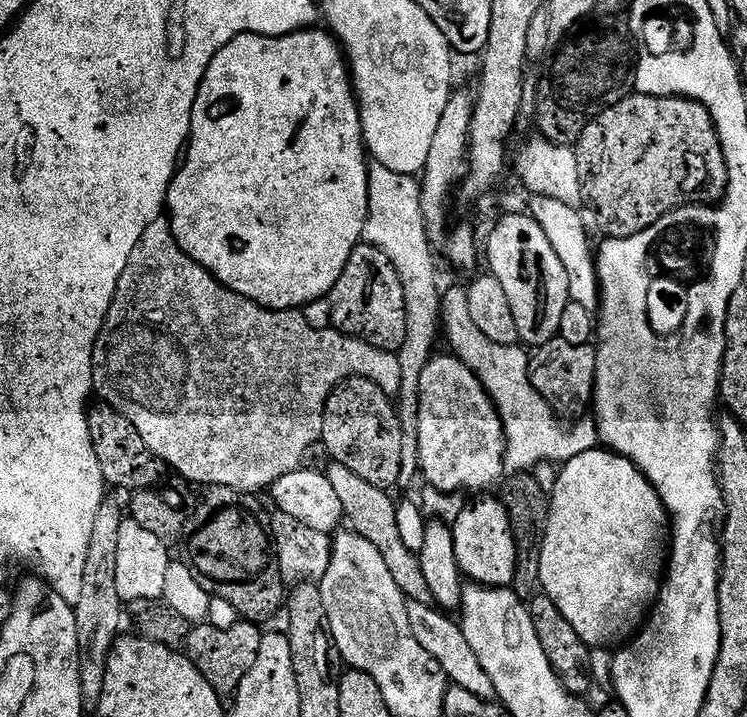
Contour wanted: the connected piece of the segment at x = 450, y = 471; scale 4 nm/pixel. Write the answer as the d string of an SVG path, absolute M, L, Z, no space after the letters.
M440 354L433 355L432 359L428 361L428 365L422 370L422 376L420 378L420 405L416 407L416 415L414 417L414 423L416 423L416 456L420 459L420 472L424 475L424 480L426 483L429 484L432 488L437 488L440 492L476 492L472 494L480 494L483 488L488 488L491 486L492 483L495 482L496 479L499 481L501 477L505 475L504 471L504 427L502 426L502 422L500 421L500 416L496 413L496 406L492 403L491 398L488 396L488 392L482 386L482 382L478 377L469 370L462 361L456 357L454 354L447 354L448 356L440 356Z

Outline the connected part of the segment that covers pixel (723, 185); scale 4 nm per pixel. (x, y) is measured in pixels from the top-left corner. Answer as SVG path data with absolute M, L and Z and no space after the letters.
M684 96L627 97L622 102L610 106L606 111L599 112L593 120L589 120L586 130L582 130L574 147L578 158L578 178L582 182L583 199L592 207L592 212L596 215L601 230L605 232L603 235L613 240L625 240L654 226L654 222L658 222L658 218L670 214L675 208L682 208L689 204L715 205L724 199L724 192L728 188L728 167L712 115L706 110L706 106L702 106L696 100L688 100Z

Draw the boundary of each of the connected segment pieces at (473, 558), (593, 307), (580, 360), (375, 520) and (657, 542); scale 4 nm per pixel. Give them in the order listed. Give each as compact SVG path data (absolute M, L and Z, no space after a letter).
M476 498L473 504L468 504L460 513L456 516L456 521L451 521L450 527L452 529L452 537L454 538L454 558L458 558L458 566L460 567L461 573L471 583L474 584L485 584L487 588L507 588L513 583L515 578L516 568L516 543L514 542L514 534L512 533L512 527L510 526L510 518L508 517L508 511L504 509L503 503L499 499L496 500L480 500L484 498Z
M532 196L530 200L529 215L542 226L554 252L566 267L569 299L581 303L586 310L595 313L599 309L599 279L594 250L590 248L588 232L580 214L579 209L554 198Z
M559 338L539 345L528 361L528 376L534 390L561 418L580 418L589 411L592 394L596 390L596 348L592 344L573 346Z
M335 462L329 465L329 468L326 468L326 475L330 486L334 486L334 491L338 494L338 502L342 502L347 527L362 538L366 538L366 542L370 542L370 546L374 546L374 550L382 554L382 559L386 561L386 567L389 568L390 575L394 577L394 582L398 582L398 586L409 600L432 604L432 595L426 586L426 578L422 575L420 557L417 553L406 550L402 542L402 533L398 530L397 501L391 500L388 497L391 495L385 489L370 486L370 482L358 478L354 470L346 470L346 466Z
M597 446L586 450L586 454L578 454L574 458L564 461L557 474L557 485L550 495L548 505L548 525L544 535L544 545L542 546L542 566L540 570L539 587L543 595L550 597L554 606L562 610L562 615L566 617L566 622L574 626L578 638L586 642L589 649L597 650L603 644L616 644L627 641L635 637L641 631L650 609L656 603L656 597L660 594L660 585L664 579L666 571L666 557L670 552L670 517L664 508L664 503L660 501L660 495L654 490L654 486L640 472L638 466L634 466L632 460L625 456L619 456L617 452L611 451L603 446Z

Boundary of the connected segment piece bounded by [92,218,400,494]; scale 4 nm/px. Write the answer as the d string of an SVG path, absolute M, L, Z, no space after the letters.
M166 218L150 222L146 226L146 234L138 238L138 246L134 246L134 254L130 254L130 262L126 262L126 270L122 270L122 278L118 278L118 290L114 290L114 298L110 302L110 310L104 319L102 330L94 346L92 359L92 386L95 395L103 403L114 406L129 422L142 434L142 442L150 446L156 459L164 461L169 469L172 468L180 476L193 480L199 486L217 484L233 488L245 494L257 494L271 489L286 474L297 471L304 460L304 451L321 443L322 422L326 402L330 394L342 381L355 376L365 376L370 382L377 384L386 395L396 398L400 395L400 358L397 353L378 350L370 346L370 342L362 342L345 332L338 332L335 328L314 330L306 322L303 311L278 310L263 308L258 302L250 298L242 298L234 290L222 286L201 264L194 262L178 246L172 233L172 224Z

